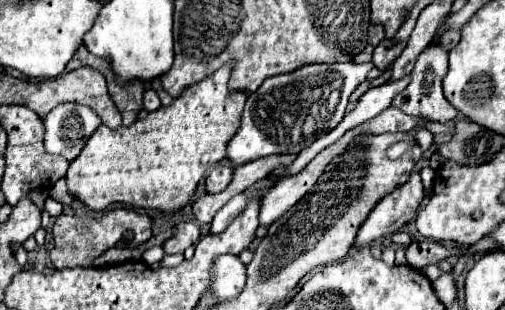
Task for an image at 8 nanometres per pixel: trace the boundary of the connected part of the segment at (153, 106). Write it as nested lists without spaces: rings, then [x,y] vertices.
[[[146,89],[146,91],[144,91],[144,109],[146,109],[146,111],[156,111],[156,109],[160,109],[160,99],[158,99],[158,95],[156,95],[154,89]]]

